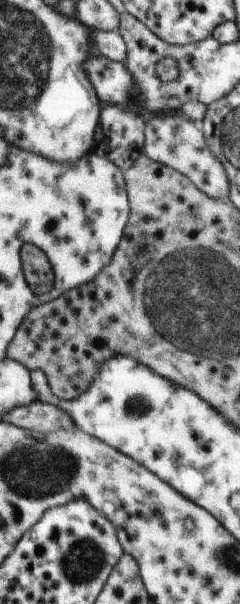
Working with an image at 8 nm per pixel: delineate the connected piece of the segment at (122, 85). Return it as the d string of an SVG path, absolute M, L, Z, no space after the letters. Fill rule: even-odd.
M95 55L85 60L83 70L91 79L95 94L98 94L104 105L127 104L129 100L134 100L135 80L127 72L124 63Z

